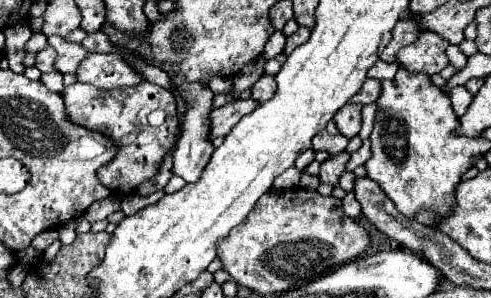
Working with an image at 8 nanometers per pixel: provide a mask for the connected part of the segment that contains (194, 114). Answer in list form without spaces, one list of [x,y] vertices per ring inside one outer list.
[[[176,84],[176,88],[184,94],[186,98],[186,116],[184,116],[184,132],[180,136],[180,142],[178,142],[178,148],[174,152],[174,174],[184,178],[186,182],[196,182],[202,174],[202,170],[206,168],[212,152],[214,152],[214,146],[212,142],[208,140],[208,116],[212,112],[212,98],[214,98],[214,92],[210,88],[198,88],[198,84],[194,84],[194,88],[182,88]]]

